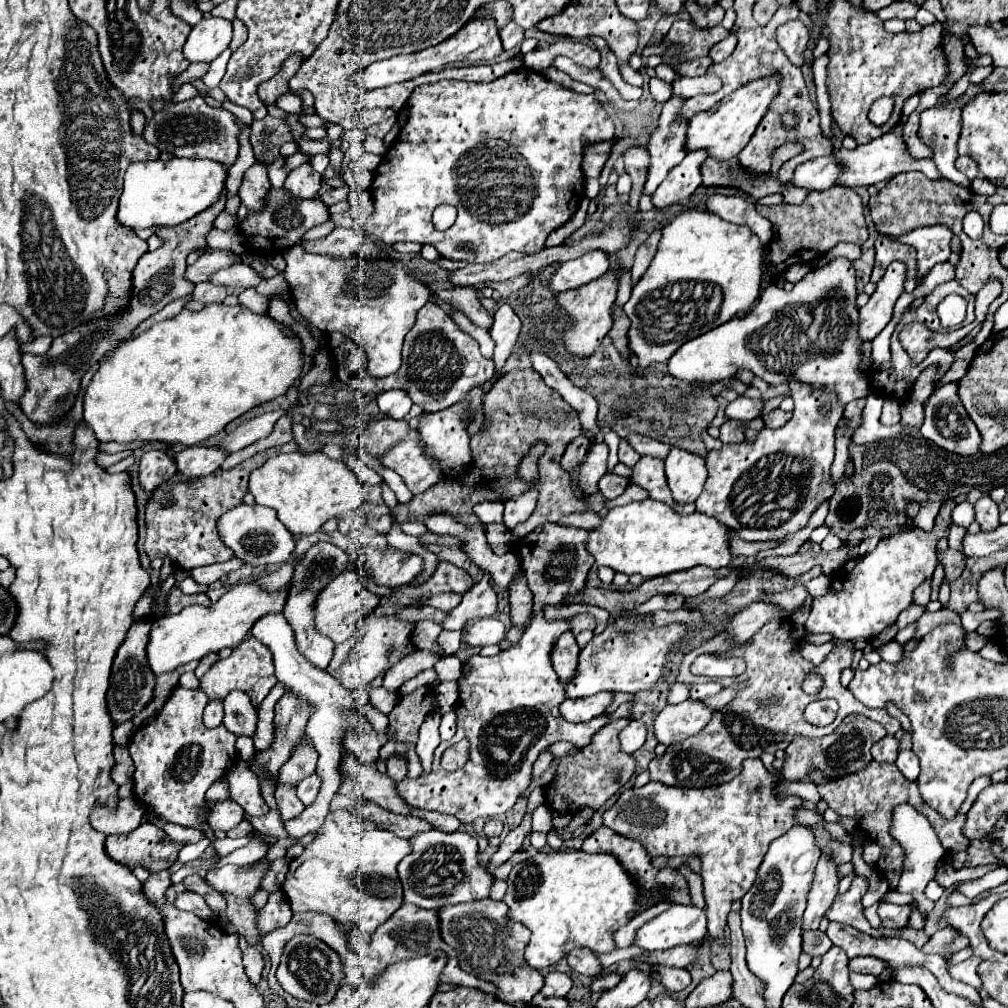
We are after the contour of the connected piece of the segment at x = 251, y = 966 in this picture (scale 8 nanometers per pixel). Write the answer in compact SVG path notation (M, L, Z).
M240 937L240 949L242 949L242 957L244 957L244 969L248 979L256 985L262 977L262 969L264 969L264 957L262 953L252 947L244 937Z

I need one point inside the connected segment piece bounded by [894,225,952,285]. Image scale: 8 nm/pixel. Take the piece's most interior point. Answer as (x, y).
(932, 244)

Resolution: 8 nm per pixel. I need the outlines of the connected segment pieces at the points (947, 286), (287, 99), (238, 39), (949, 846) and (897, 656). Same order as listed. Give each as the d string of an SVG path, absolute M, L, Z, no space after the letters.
M948 281L948 283L944 283L944 285L938 285L932 293L926 295L926 299L924 299L924 303L922 303L920 307L916 307L916 309L908 307L904 319L920 321L920 323L924 323L924 325L932 331L939 331L939 318L936 313L936 305L938 305L948 293L958 293L958 295L962 295L962 297L967 300L966 318L963 323L972 323L975 320L975 297L974 295L970 295L966 289L962 289L962 287L958 285L958 281Z
M288 92L278 99L278 107L286 113L300 115L302 111L302 101L299 96Z
M234 21L234 37L232 37L232 43L230 43L230 49L236 51L242 43L246 41L246 27L242 25L242 21Z
M926 807L926 817L930 819L930 823L946 851L956 851L956 849L968 847L968 839L962 835L962 825L966 821L964 815L956 815L954 819L948 821L948 819L942 819L938 813L930 813L930 809Z
M890 641L890 643L886 643L884 647L874 648L872 644L869 644L863 650L863 653L868 654L874 651L880 653L884 661L888 661L888 663L898 663L898 661L902 659L902 651L904 651L904 645L900 645L900 643L896 643L896 641Z

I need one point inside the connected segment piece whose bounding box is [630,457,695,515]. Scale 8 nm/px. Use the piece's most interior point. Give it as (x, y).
(648, 473)

